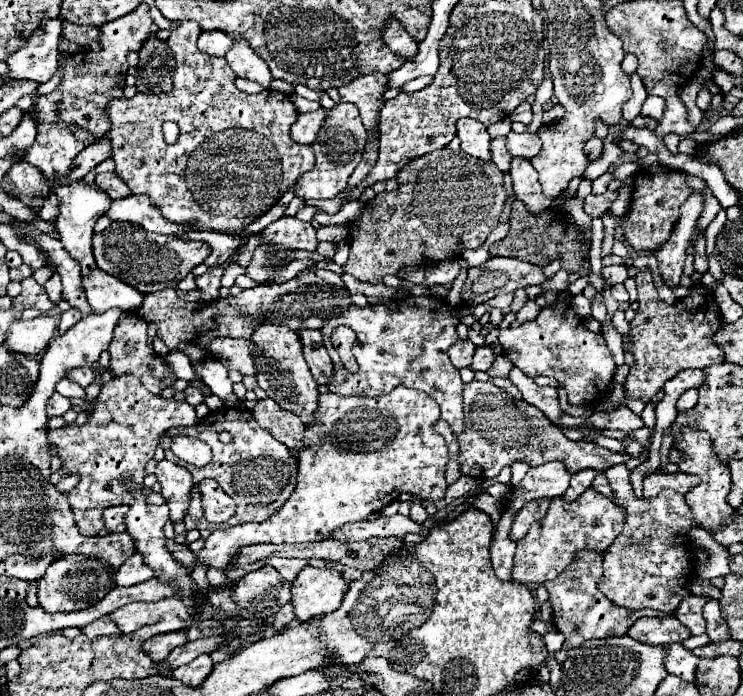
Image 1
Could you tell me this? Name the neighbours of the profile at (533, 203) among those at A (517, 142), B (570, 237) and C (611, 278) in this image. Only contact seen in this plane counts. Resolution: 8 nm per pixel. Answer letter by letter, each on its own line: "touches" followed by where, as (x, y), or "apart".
A: touches (522, 157)
B: touches (528, 210)
C: apart

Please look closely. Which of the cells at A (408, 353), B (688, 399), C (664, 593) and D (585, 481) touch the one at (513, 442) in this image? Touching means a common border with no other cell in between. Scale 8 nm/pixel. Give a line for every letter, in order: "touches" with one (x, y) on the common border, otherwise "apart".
A: touches (462, 410)
B: apart
C: touches (612, 466)
D: touches (585, 469)

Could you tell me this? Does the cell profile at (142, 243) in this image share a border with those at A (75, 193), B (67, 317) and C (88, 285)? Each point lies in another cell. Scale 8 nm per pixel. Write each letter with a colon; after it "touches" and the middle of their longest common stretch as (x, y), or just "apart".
A: touches (92, 251)
B: apart
C: touches (122, 280)

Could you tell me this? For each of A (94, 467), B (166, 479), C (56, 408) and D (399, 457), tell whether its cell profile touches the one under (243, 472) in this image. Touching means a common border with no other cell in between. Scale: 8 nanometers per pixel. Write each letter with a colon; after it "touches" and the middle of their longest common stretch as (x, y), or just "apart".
A: touches (187, 425)
B: touches (191, 489)
C: apart
D: touches (273, 513)

